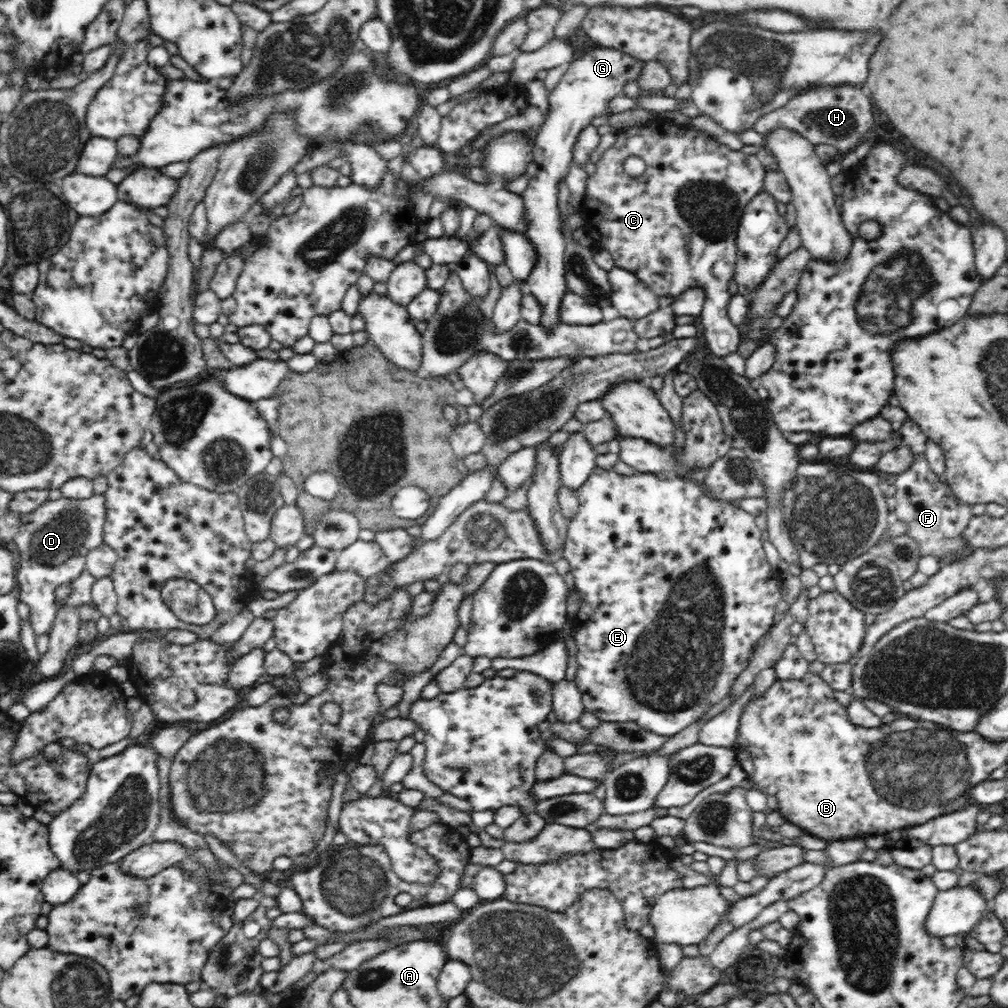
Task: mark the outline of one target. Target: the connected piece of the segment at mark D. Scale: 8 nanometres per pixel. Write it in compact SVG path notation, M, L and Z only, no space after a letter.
M92 494L90 498L84 500L70 500L63 496L57 500L46 500L42 506L36 508L34 512L24 513L20 520L18 534L14 536L12 544L16 553L20 555L20 568L15 575L20 587L19 601L26 604L30 609L28 623L32 625L34 634L42 636L49 635L57 616L56 588L60 585L71 584L76 580L85 569L86 554L103 544L103 526L106 520L106 503L103 495Z

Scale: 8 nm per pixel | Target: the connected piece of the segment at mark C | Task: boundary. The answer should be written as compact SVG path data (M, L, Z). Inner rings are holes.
M652 120L652 122L640 127L621 130L615 142L594 160L594 164L596 164L596 168L592 178L588 181L584 203L586 203L586 206L594 206L595 218L593 222L598 225L602 234L602 239L597 244L597 247L608 250L615 262L615 266L635 274L655 295L658 295L660 307L670 307L676 296L680 296L682 292L690 290L692 286L701 286L706 296L706 305L701 312L701 322L705 326L704 338L707 340L706 348L718 357L724 357L730 354L730 352L736 352L741 334L738 334L738 327L733 325L728 317L726 306L728 306L731 297L730 293L728 293L728 282L732 280L735 272L737 262L737 232L743 210L751 198L754 198L760 191L765 190L764 176L767 172L765 172L765 168L760 164L760 160L756 156L746 156L742 152L734 152L727 145L718 144L718 142L706 138L703 132L699 132L692 127L674 128L674 125L668 122L663 121L663 124L660 124L660 120ZM630 156L641 158L646 163L644 174L632 177L625 172L623 164Z

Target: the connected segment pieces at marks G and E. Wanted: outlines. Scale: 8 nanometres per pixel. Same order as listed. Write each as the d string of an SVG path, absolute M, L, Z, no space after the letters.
M597 46L576 57L558 86L548 98L548 118L540 128L534 145L534 160L528 166L528 186L520 197L523 202L523 222L527 222L528 236L535 250L534 268L526 278L526 289L534 295L542 307L541 325L550 327L560 323L558 308L563 294L568 291L565 281L565 236L560 229L561 212L558 206L558 183L564 180L573 162L575 142L582 130L591 125L594 118L606 114L610 101L623 95L628 82L638 81L644 62L615 48Z
M610 472L610 478L614 480L612 488L586 488L582 482L582 486L576 490L578 510L574 518L567 520L566 542L562 544L562 556L570 564L581 604L578 620L582 621L582 625L572 634L578 648L575 657L578 669L574 681L582 693L585 711L600 721L634 722L654 734L670 737L702 718L712 706L720 703L729 694L742 670L748 668L755 647L771 632L774 625L776 605L782 601L778 582L780 578L774 576L775 570L766 559L762 531L758 529L753 514L736 505L710 498L698 484L682 477L658 478L653 473L622 476Z

